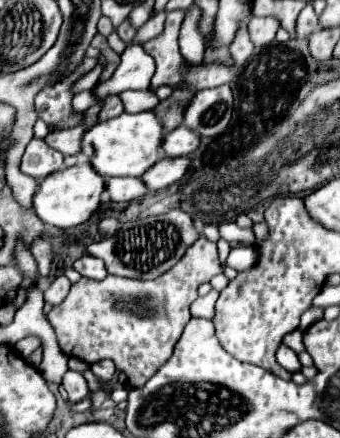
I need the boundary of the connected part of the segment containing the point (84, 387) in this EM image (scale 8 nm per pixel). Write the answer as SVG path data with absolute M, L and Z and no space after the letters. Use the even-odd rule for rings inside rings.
M67 371L63 375L63 381L61 385L65 387L67 395L69 395L69 403L77 403L81 399L85 399L89 395L89 385L85 381L85 377L77 371Z

